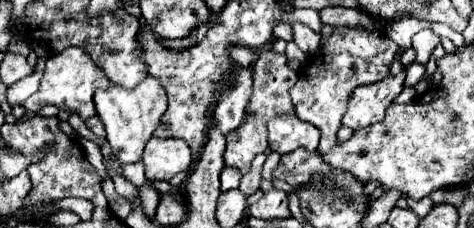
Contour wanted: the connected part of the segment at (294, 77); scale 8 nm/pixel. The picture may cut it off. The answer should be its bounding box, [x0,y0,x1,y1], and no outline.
[224,50,298,174]

